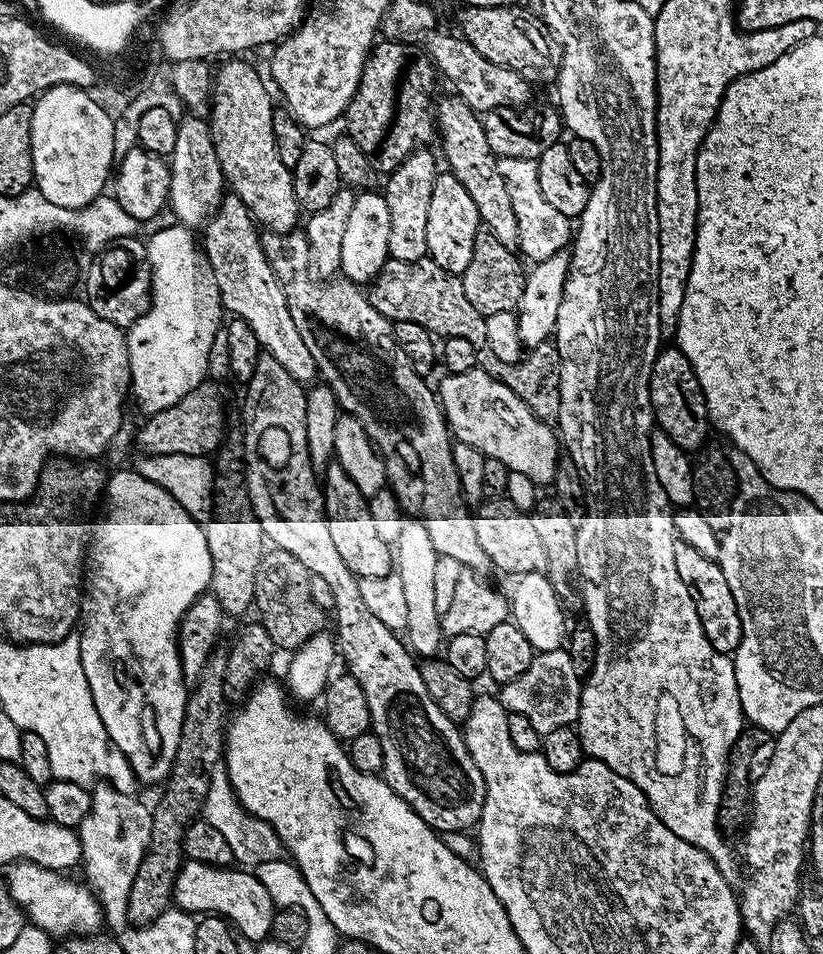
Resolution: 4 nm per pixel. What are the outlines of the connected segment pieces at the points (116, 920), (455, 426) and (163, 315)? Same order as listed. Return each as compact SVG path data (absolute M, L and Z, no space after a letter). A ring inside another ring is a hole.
M100 786L92 792L92 809L78 829L80 838L80 855L82 857L82 869L88 877L86 883L96 894L96 900L100 903L100 910L104 914L104 924L112 927L113 933L120 932L126 927L125 912L127 900L130 898L130 888L134 878L138 874L138 868L148 852L151 842L151 820L152 813L149 805L144 805L140 798L127 796L111 786Z
M478 367L466 370L466 374L448 374L445 375L445 377L445 380L440 384L440 388L438 387L438 399L444 413L444 418L448 422L449 433L451 433L451 435L455 437L459 443L465 444L466 446L474 446L474 450L478 450L485 458L498 458L498 462L502 462L508 468L509 472L526 474L528 481L537 486L543 486L543 484L551 485L553 481L555 481L558 475L558 469L561 467L559 464L560 452L562 456L562 444L551 423L539 420L539 418L535 416L534 413L532 413L532 411L526 406L526 402L522 402L522 398L518 398L518 394L514 394L514 390L510 390L508 388L505 381L495 380L490 376L490 374L484 373L483 370Z
M177 224L147 237L145 243L145 259L151 270L151 302L142 318L131 325L126 335L131 368L130 392L146 416L176 404L207 377L205 374L214 344L214 308L219 309L221 302L213 283L202 278L202 260L193 236L191 229Z

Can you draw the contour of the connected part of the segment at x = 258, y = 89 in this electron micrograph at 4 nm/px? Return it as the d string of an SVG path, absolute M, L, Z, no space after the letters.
M225 59L220 77L217 80L215 77L214 95L210 100L212 144L227 187L248 207L252 219L257 225L264 227L265 224L269 233L283 234L301 223L302 209L296 201L291 171L282 166L274 146L272 96L264 89L263 78L244 60L247 59Z

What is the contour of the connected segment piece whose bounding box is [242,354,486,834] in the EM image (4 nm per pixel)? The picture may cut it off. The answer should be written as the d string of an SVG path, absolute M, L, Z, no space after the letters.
M262 354L258 358L258 366L254 366L254 374L246 381L245 388L248 389L244 392L244 424L242 423L242 431L244 433L243 473L244 489L248 492L252 513L258 518L267 543L276 548L286 550L286 554L294 554L294 558L298 558L298 562L302 562L302 566L306 566L306 570L319 583L321 580L328 587L329 594L332 595L332 608L336 611L336 632L334 631L334 640L338 645L338 652L342 657L342 664L344 660L345 666L348 667L345 668L347 675L354 677L358 686L362 688L362 694L366 694L366 706L370 706L370 718L372 719L370 731L378 738L378 742L382 742L382 762L384 763L382 779L394 790L394 794L402 797L415 810L418 818L422 818L422 822L426 822L431 828L435 828L437 833L445 834L444 832L464 832L467 828L475 829L480 823L486 788L482 782L482 774L478 770L478 766L474 766L474 758L470 758L468 747L464 744L461 729L455 721L446 718L446 714L442 714L442 710L438 710L434 698L430 698L430 690L426 690L426 682L422 682L420 664L418 663L417 657L410 651L407 643L395 631L388 629L378 618L370 614L366 606L363 605L362 598L359 596L359 579L342 562L342 557L338 555L338 550L334 550L334 541L330 539L330 526L328 525L328 520L324 517L322 488L318 483L318 474L312 468L310 450L306 442L306 402L308 398L305 387L299 384L290 374L286 374L286 370L282 370L282 366L278 366L278 362L273 356Z

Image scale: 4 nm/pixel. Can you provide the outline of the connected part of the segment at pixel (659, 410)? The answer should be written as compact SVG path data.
M661 347L652 364L650 402L652 403L654 424L659 431L666 433L683 452L696 454L709 443L710 421L706 398L702 394L702 386L694 374L686 354L681 352L679 347L671 347Z

